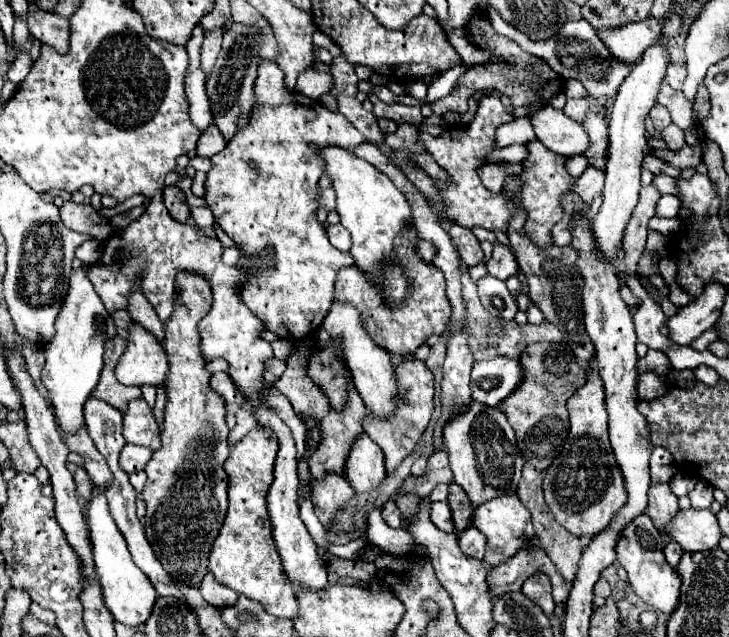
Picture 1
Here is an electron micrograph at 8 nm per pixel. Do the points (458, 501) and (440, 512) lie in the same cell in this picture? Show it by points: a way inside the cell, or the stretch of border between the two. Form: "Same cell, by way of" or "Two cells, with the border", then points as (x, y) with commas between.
Two cells, with the border (447, 501), (447, 504), (451, 509), (455, 532)

